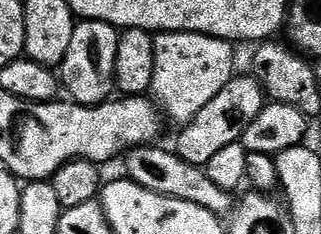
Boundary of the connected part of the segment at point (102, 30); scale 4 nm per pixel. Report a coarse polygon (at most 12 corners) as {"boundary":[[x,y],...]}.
{"boundary":[[76,22],[57,68],[64,92],[97,107],[115,91],[120,32]]}

